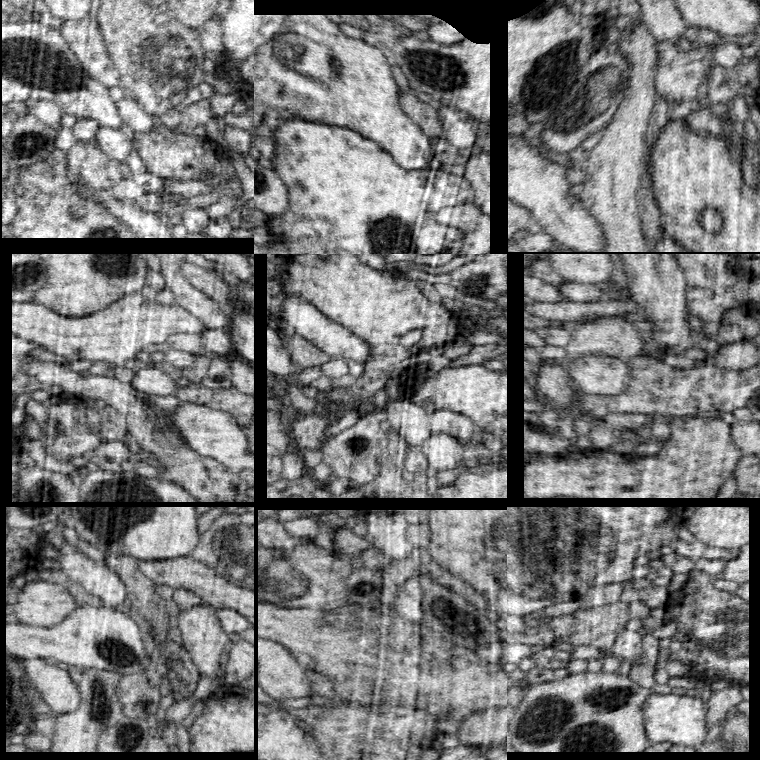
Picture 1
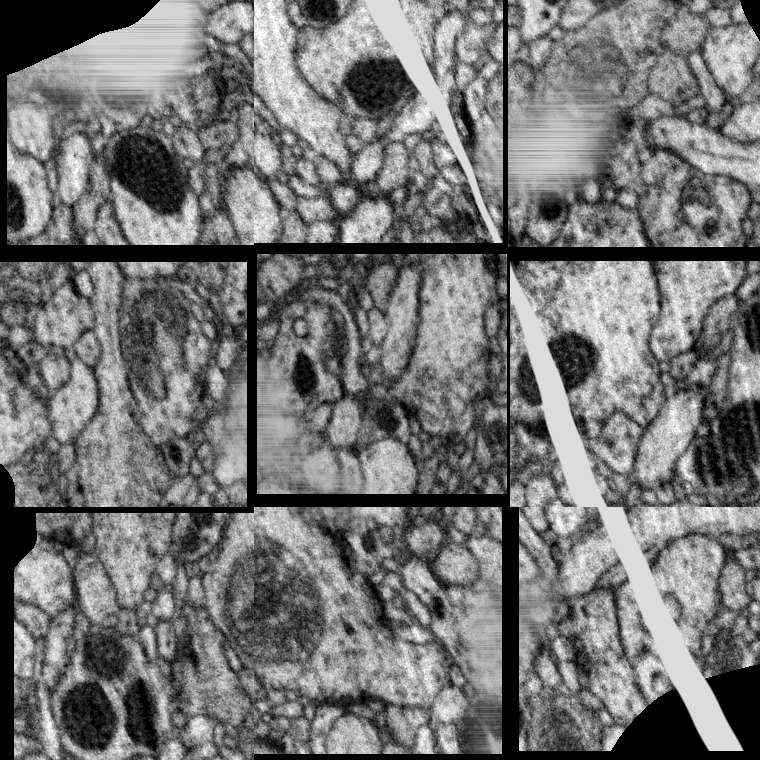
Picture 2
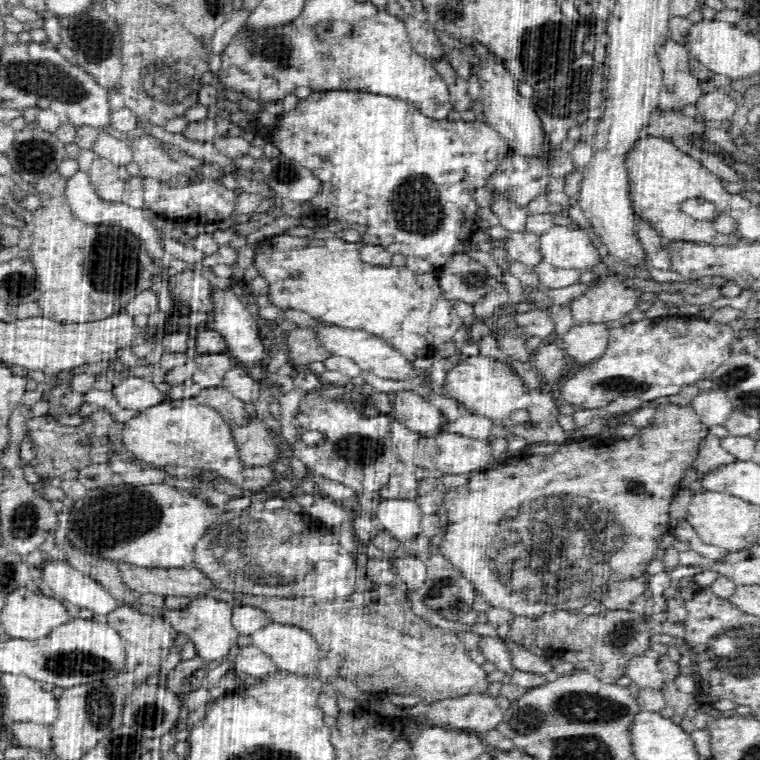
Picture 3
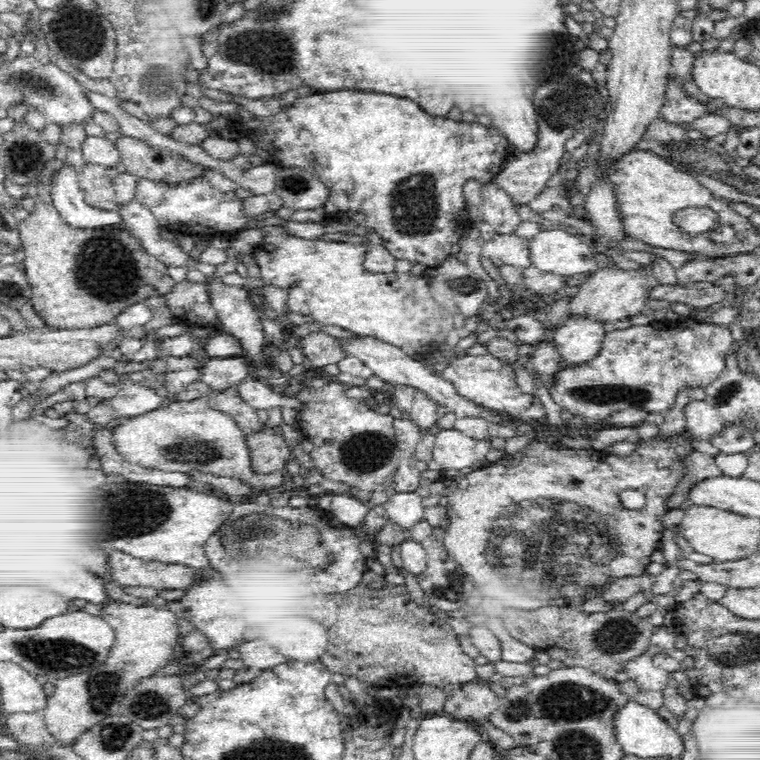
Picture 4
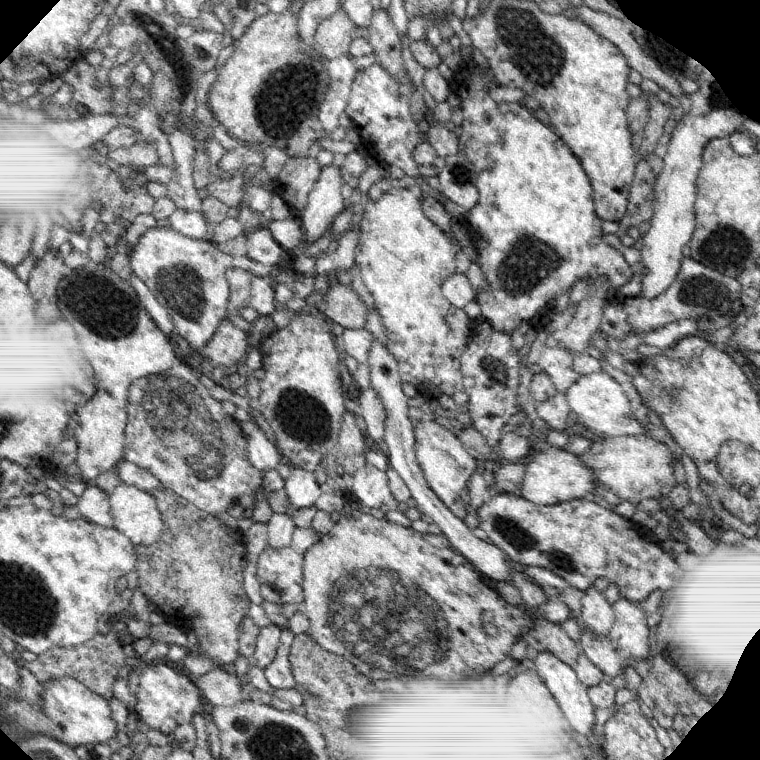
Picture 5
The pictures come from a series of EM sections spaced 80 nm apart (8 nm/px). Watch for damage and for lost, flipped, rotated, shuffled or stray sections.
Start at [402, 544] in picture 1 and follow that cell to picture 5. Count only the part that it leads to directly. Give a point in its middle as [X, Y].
[303, 490]

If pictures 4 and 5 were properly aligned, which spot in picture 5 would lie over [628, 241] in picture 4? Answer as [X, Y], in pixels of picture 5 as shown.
[673, 436]

